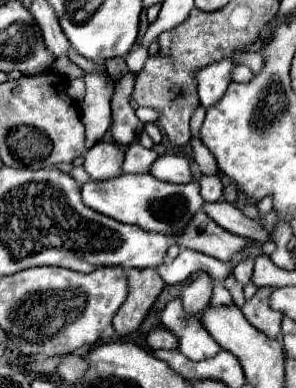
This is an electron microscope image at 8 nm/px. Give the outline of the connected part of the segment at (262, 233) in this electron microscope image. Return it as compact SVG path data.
M214 202L204 204L204 212L222 228L226 228L232 234L252 238L256 242L270 242L270 230L266 230L260 220L252 220L244 216L234 204L228 202Z

